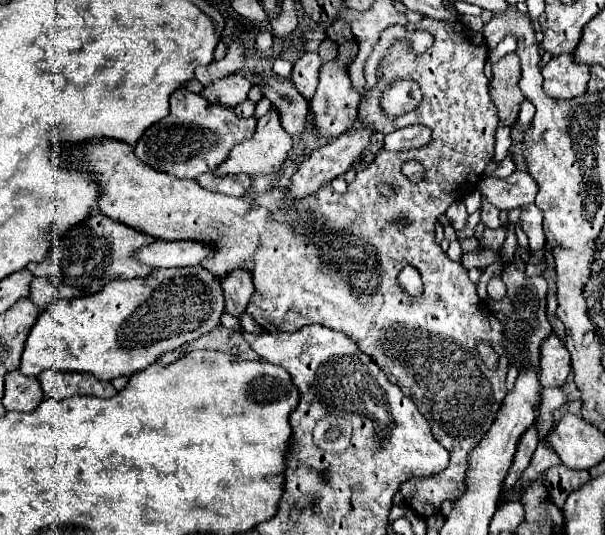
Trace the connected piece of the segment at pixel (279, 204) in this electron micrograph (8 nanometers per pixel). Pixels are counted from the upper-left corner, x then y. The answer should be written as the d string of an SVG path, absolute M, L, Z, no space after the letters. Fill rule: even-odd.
M426 17L426 19L422 19L422 21L416 23L416 25L408 25L408 29L422 29L422 31L428 31L428 33L434 37L432 47L428 47L426 53L422 53L422 55L414 55L414 53L410 51L410 47L406 45L406 41L396 41L396 43L388 49L388 53L386 53L386 57L384 57L384 61L382 61L382 65L380 65L380 75L382 75L382 79L378 81L378 85L376 85L374 89L366 91L366 95L364 95L362 99L361 95L352 87L352 83L350 83L350 79L348 79L348 71L346 71L346 67L348 67L348 65L354 61L354 57L356 57L356 43L354 43L354 41L348 41L348 43L344 43L344 45L338 47L338 59L324 63L322 69L320 69L320 83L318 83L316 95L314 95L312 101L310 101L310 131L312 131L314 135L322 137L322 139L340 137L340 135L352 129L357 115L362 123L372 123L376 131L385 135L386 133L393 132L393 130L400 129L400 127L414 125L414 123L420 123L420 125L426 125L426 127L434 127L434 129L432 129L434 137L432 137L432 143L430 143L428 147L420 147L420 149L416 149L416 151L406 153L408 159L420 161L420 163L426 167L426 179L424 179L424 181L410 183L410 181L400 173L400 167L402 167L404 163L390 163L390 157L386 157L388 163L382 163L382 155L378 155L376 161L374 161L366 171L360 171L360 173L356 175L356 179L348 185L348 191L342 193L342 195L336 193L336 191L332 189L330 183L326 183L326 185L322 185L314 195L306 195L306 197L302 197L302 199L288 199L288 189L286 189L286 187L274 187L272 191L258 193L256 197L250 197L250 199L248 199L248 195L244 195L244 197L228 197L228 195L222 195L222 193L208 191L208 189L200 187L194 179L176 179L176 177L172 177L172 175L164 175L164 173L152 171L150 167L144 167L144 163L140 163L140 159L136 159L134 149L132 149L128 143L120 143L120 141L112 141L112 139L88 141L88 143L84 143L84 145L80 145L80 147L64 149L62 157L68 161L70 167L86 169L86 171L90 171L90 173L96 175L96 179L98 179L98 183L100 183L100 191L102 191L102 195L100 195L100 211L102 211L104 215L108 215L110 219L120 221L120 223L124 223L124 225L128 225L128 227L140 229L140 231L144 231L146 235L152 235L152 237L156 237L156 239L160 239L160 241L198 241L198 243L208 243L208 245L212 247L212 255L204 257L202 265L204 265L208 271L212 271L212 273L216 273L218 277L222 277L222 279L224 279L226 275L230 275L232 271L236 271L236 269L246 269L246 271L252 275L252 283L254 283L254 295L252 295L252 299L250 299L250 303L248 303L248 307L246 307L246 313L248 313L262 329L268 329L268 331L272 331L272 333L284 333L284 331L292 333L292 331L298 331L298 329L304 327L304 325L320 323L320 325L324 325L324 327L330 327L330 329L336 329L336 331L346 333L346 335L358 345L358 349L360 349L362 353L370 355L372 361L374 361L382 371L386 371L386 377L388 377L394 385L398 385L398 387L402 389L402 393L408 395L408 397L418 405L418 409L424 413L424 417L428 417L428 423L430 423L430 427L432 427L434 437L442 443L442 447L446 447L446 449L450 451L450 465L448 465L448 469L444 469L444 471L438 473L436 477L428 479L428 483L418 483L418 479L410 479L410 481L406 481L406 483L400 485L400 493L402 493L402 497L404 497L404 503L406 503L410 509L414 509L418 515L430 517L430 515L434 515L434 513L440 511L440 505L442 505L444 501L452 501L452 499L456 499L456 497L462 495L462 479L464 479L466 467L468 467L468 453L470 453L472 447L476 447L476 443L482 439L482 435L492 427L494 417L496 417L496 411L500 409L502 399L506 397L506 383L504 383L504 381L506 381L506 373L508 373L508 355L506 355L506 349L504 349L504 343L502 343L502 341L504 341L504 333L502 333L502 331L504 331L504 325L502 325L488 309L484 309L480 297L476 295L476 285L468 279L468 271L466 271L460 263L450 261L450 259L446 257L446 253L440 249L440 245L434 243L434 225L436 225L436 217L438 217L440 213L444 213L454 201L458 201L460 195L462 195L462 199L466 199L466 195L470 195L470 193L476 189L476 185L478 185L478 181L480 181L480 177L482 177L486 165L494 159L494 133L496 133L496 127L498 127L498 113L496 113L496 107L494 107L494 103L492 103L492 99L490 99L490 93L488 93L488 79L484 77L484 65L486 65L486 57L488 57L488 45L486 45L482 33L468 29L468 27L466 27L464 23L460 23L460 21L438 21L438 19L432 19L432 17ZM402 79L412 79L412 81L416 81L416 83L420 85L420 89L422 89L422 101L418 103L418 107L414 109L414 113L404 113L404 115L398 115L398 117L392 119L392 117L384 115L384 111L382 111L380 107L380 98L382 97L382 93L384 93L384 89L386 89L390 83L402 81ZM378 183L390 185L390 187L394 189L394 195L392 195L390 199L384 197L384 195L378 191ZM396 215L404 215L404 217L408 219L406 229L390 229L388 219L390 219L390 217L396 217ZM406 265L416 267L416 269L420 271L420 275L422 275L424 291L422 291L420 297L410 297L410 295L404 293L404 289L398 285L398 273L400 273ZM478 339L482 339L482 341L486 341L488 345L492 345L492 349L496 349L496 353L500 355L500 367L498 367L496 371L484 367L484 361L476 355L474 343L476 343Z

